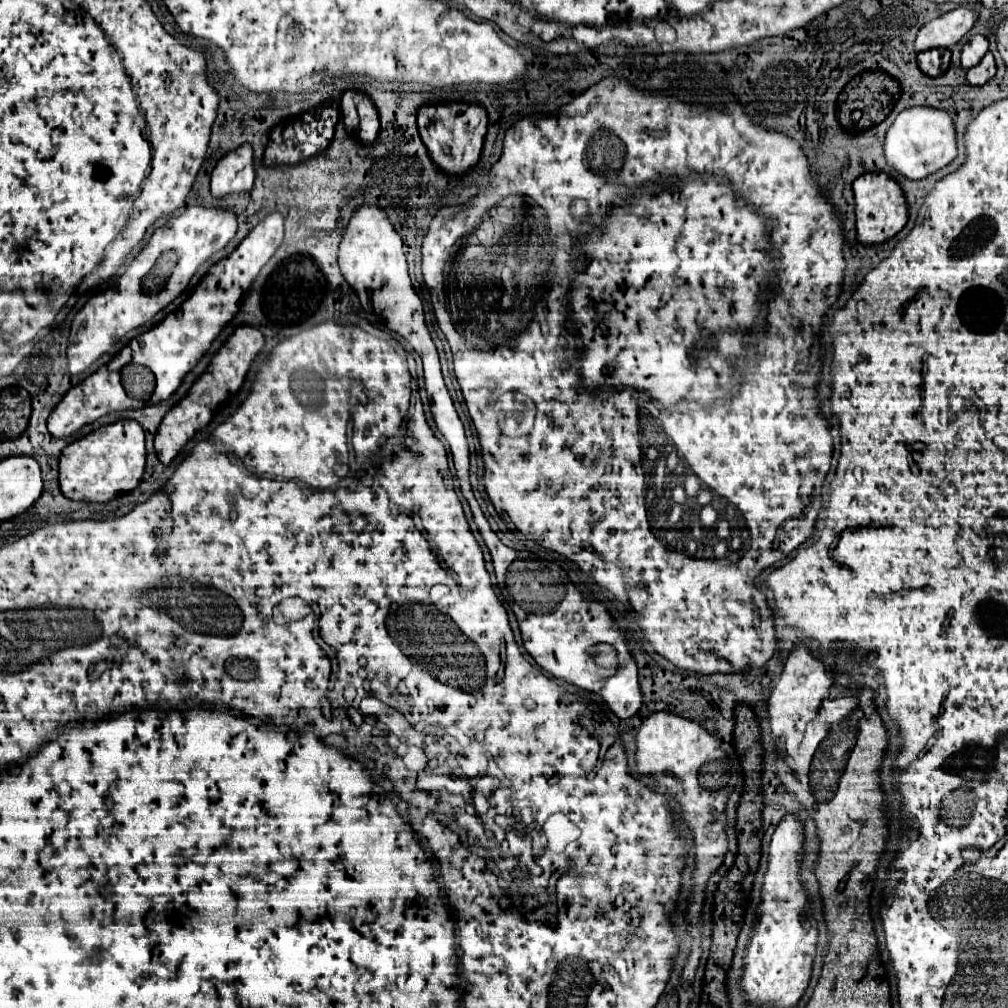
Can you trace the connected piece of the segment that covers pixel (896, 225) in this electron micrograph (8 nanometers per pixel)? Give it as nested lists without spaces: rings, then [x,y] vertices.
[[[862,174],[854,180],[854,200],[856,200],[856,232],[862,244],[880,244],[896,236],[908,222],[908,206],[902,188],[888,174]]]

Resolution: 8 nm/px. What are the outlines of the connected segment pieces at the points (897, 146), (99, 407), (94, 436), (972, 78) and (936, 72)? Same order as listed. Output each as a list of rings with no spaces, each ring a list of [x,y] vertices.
[[[912,106],[898,114],[894,124],[890,126],[886,140],[884,140],[884,154],[886,160],[902,172],[910,180],[922,180],[928,174],[944,168],[958,156],[956,146],[956,128],[952,118],[938,108],[930,106]]]
[[[102,366],[94,374],[84,378],[80,384],[72,386],[66,392],[66,396],[62,396],[62,400],[56,404],[56,408],[48,416],[48,430],[56,438],[66,438],[66,436],[72,436],[76,430],[80,430],[84,424],[90,424],[90,422],[102,418],[104,414],[118,412],[118,410],[132,410],[132,408],[136,408],[136,404],[138,404],[138,408],[142,408],[142,402],[138,402],[126,394],[122,380],[120,380],[120,372],[108,370],[108,366]]]
[[[118,420],[114,424],[102,426],[80,440],[68,444],[60,458],[60,490],[70,500],[86,502],[108,502],[116,496],[134,490],[144,474],[146,466],[146,448],[144,448],[144,430],[136,420]]]
[[[988,52],[988,54],[982,58],[982,62],[978,62],[974,68],[968,70],[968,84],[972,84],[972,86],[982,86],[982,84],[986,84],[994,74],[996,74],[994,56],[992,56],[992,52]]]
[[[948,48],[924,50],[918,54],[918,66],[928,76],[940,76],[950,66],[950,50]]]

